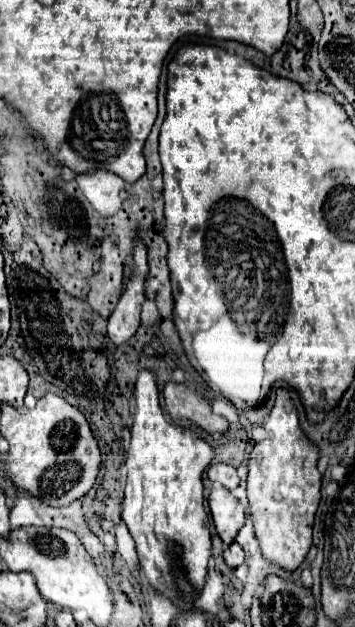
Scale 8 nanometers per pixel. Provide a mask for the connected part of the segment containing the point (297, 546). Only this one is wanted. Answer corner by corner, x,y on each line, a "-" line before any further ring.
285,388
277,390
275,406
265,422
265,432
265,440
257,442
251,452
247,500
263,556
291,572
301,566
311,548
311,528
321,498
321,472
317,468
319,448
301,430
297,408

